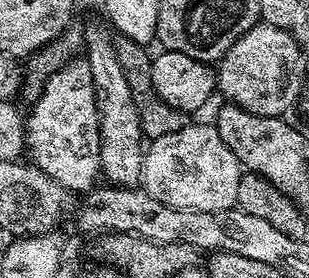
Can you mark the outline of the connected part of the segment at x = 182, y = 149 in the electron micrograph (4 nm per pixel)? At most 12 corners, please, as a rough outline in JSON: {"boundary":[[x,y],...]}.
{"boundary":[[213,124],[145,146],[140,185],[168,207],[237,206],[243,172]]}

